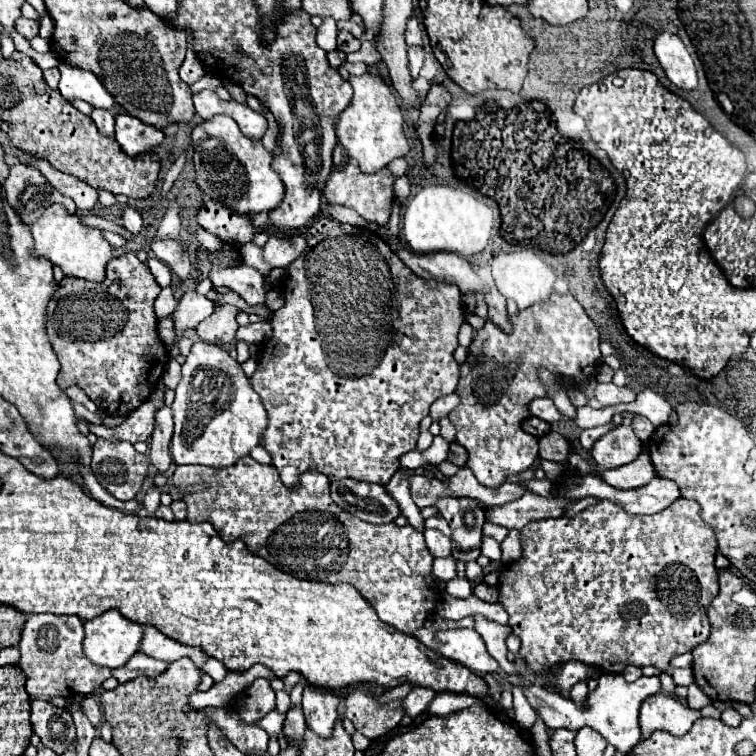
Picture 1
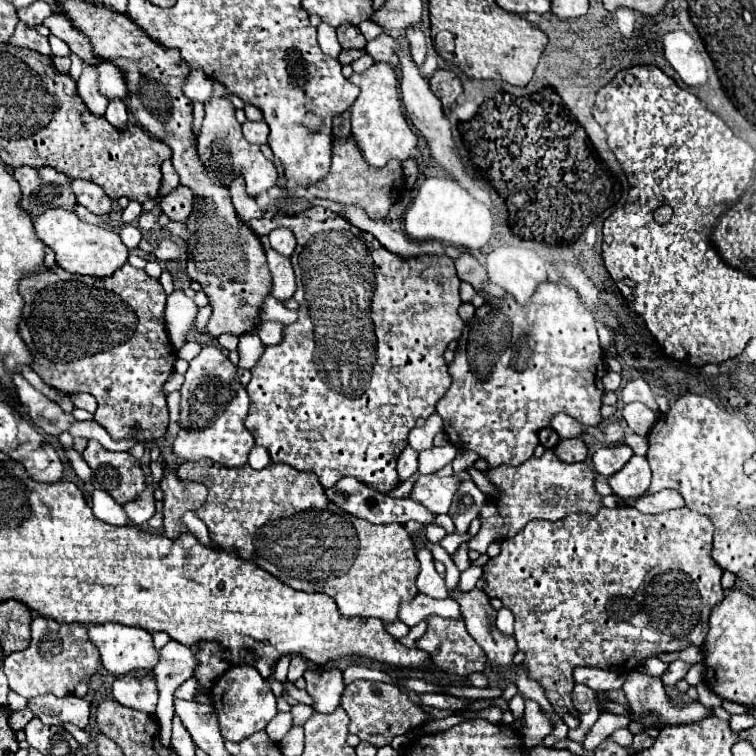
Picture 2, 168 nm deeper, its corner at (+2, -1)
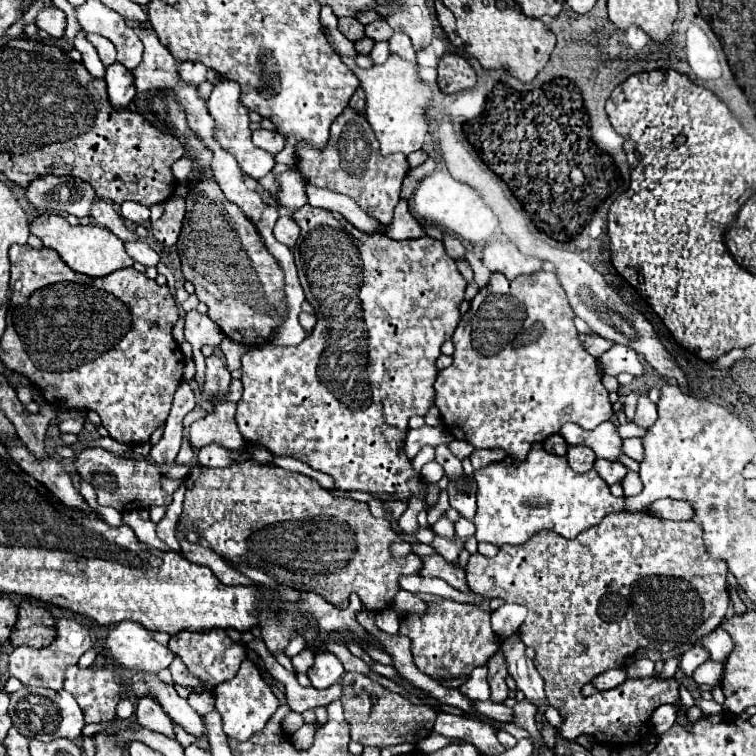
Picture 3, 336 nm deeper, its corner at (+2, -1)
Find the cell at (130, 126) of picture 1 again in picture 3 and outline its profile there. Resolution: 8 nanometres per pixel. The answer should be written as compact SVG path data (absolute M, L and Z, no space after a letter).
M115 61L113 65L107 67L105 81L107 81L107 89L109 89L109 101L115 107L127 107L137 93L133 73L127 67L123 67L119 61Z

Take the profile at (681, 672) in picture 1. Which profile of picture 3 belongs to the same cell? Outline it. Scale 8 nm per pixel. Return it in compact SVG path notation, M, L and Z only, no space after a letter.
M705 661L703 665L699 665L693 673L693 679L701 685L701 683L707 683L707 685L719 685L721 679L723 679L723 671L725 671L725 665L723 663L717 663L717 661Z

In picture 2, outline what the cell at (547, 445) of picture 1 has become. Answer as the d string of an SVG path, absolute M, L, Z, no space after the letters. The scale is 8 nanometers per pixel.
M561 439L559 445L555 445L553 453L559 455L559 459L563 459L565 463L585 461L587 447L585 447L585 443L581 439Z

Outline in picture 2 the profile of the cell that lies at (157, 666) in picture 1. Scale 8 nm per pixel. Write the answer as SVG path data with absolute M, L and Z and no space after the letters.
M169 641L161 649L161 657L153 669L149 669L143 677L151 677L157 683L161 707L157 707L155 715L159 719L161 729L161 743L170 746L173 719L173 691L193 677L197 671L195 649L185 647L177 641Z

